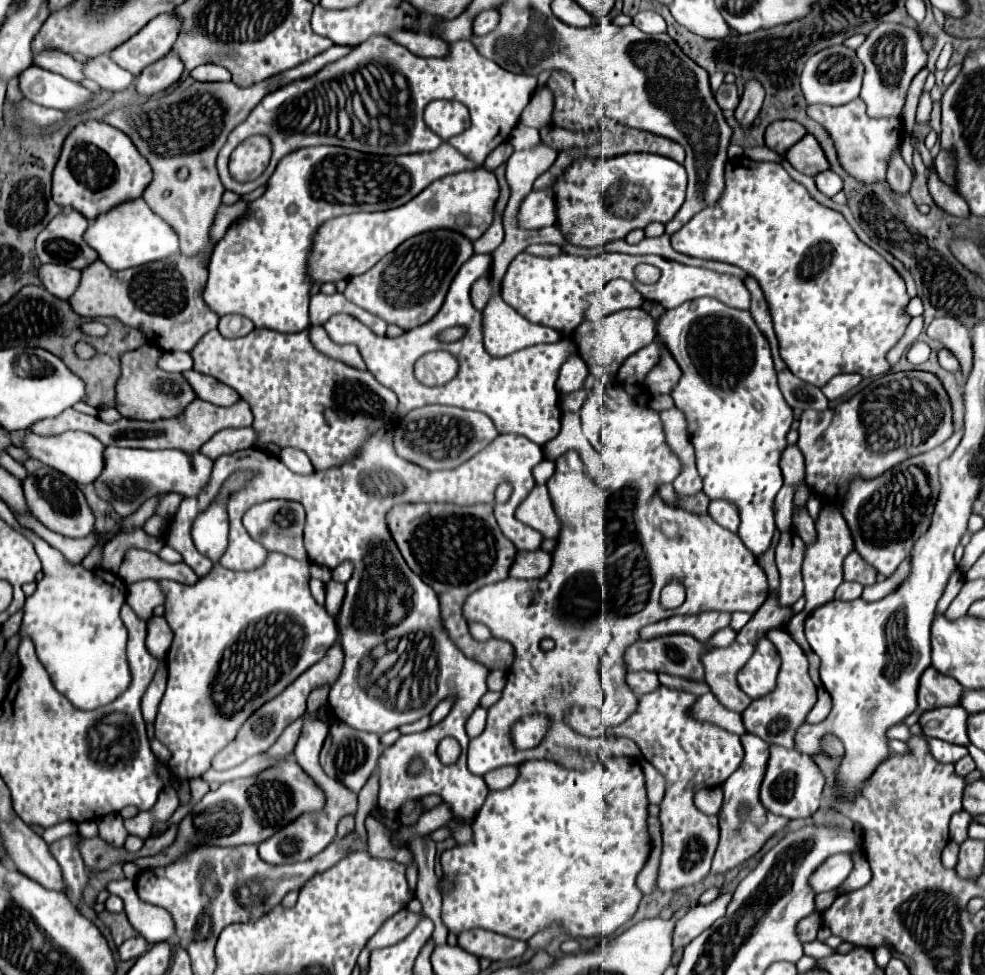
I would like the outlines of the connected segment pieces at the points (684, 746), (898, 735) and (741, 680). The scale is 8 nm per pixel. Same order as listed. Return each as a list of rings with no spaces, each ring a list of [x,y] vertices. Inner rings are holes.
[[[660,684],[654,692],[648,692],[638,700],[636,712],[624,724],[612,730],[616,736],[634,740],[642,756],[666,778],[666,796],[660,804],[664,846],[658,888],[662,892],[676,892],[680,888],[694,886],[708,876],[720,828],[716,816],[708,816],[694,806],[694,794],[702,788],[724,784],[744,758],[740,736],[692,716],[696,700],[698,696],[690,692]]]
[[[898,724],[898,726],[894,726],[892,730],[888,730],[890,734],[888,734],[889,739],[897,739],[897,740],[910,740],[912,738],[912,732],[910,732],[910,728],[906,726],[906,724]]]
[[[760,638],[752,658],[738,672],[738,686],[752,700],[758,700],[776,688],[778,672],[780,654],[768,638]]]

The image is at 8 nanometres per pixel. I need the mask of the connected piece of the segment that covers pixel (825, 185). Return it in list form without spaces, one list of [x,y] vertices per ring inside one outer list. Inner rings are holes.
[[[828,170],[828,172],[820,172],[816,176],[816,186],[826,196],[834,196],[834,194],[838,194],[842,190],[844,182],[842,182],[842,178],[834,170]]]

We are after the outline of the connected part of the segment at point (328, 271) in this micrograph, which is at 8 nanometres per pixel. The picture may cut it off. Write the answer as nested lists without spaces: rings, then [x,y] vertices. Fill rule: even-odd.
[[[478,168],[450,174],[432,182],[426,190],[422,190],[404,206],[384,212],[346,214],[340,218],[332,218],[328,224],[322,224],[320,232],[316,234],[308,272],[314,282],[348,280],[356,274],[364,274],[366,270],[370,270],[386,254],[396,250],[404,240],[432,228],[456,228],[456,232],[464,232],[464,236],[474,242],[492,226],[498,196],[500,188],[496,176],[486,168]]]

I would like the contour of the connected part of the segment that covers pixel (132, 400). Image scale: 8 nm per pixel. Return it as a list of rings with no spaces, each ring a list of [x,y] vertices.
[[[146,344],[122,356],[122,376],[118,380],[118,392],[116,392],[118,406],[116,408],[124,418],[146,420],[146,422],[154,422],[162,418],[176,418],[186,410],[190,402],[198,398],[182,374],[172,374],[158,366],[160,358],[162,358],[162,350],[152,344]]]

